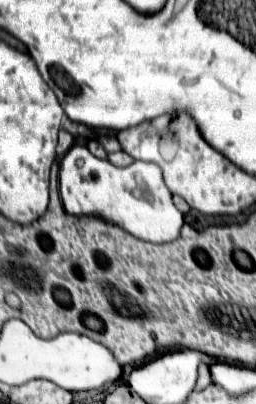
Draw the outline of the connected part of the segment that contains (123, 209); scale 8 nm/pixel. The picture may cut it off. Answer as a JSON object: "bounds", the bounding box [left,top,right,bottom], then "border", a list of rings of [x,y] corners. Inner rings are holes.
{"bounds":[59,144,185,244],"border":[[[79,144],[65,154],[61,164],[63,166],[59,172],[59,192],[61,202],[69,214],[105,216],[105,220],[121,224],[133,236],[153,244],[165,244],[179,238],[185,220],[183,214],[173,204],[171,192],[165,186],[157,164],[133,162],[127,168],[117,168],[107,160],[95,158],[87,150],[87,146]],[[69,164],[83,164],[83,172],[77,172],[77,168],[75,172],[69,172],[67,170]]]}

